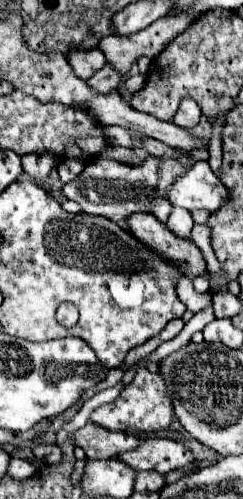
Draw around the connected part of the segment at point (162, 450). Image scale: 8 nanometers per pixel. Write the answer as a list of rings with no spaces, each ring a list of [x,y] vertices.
[[[152,438],[140,442],[136,450],[120,454],[118,460],[126,462],[134,470],[156,470],[160,474],[168,474],[170,470],[184,468],[196,458],[182,442],[170,438]]]

